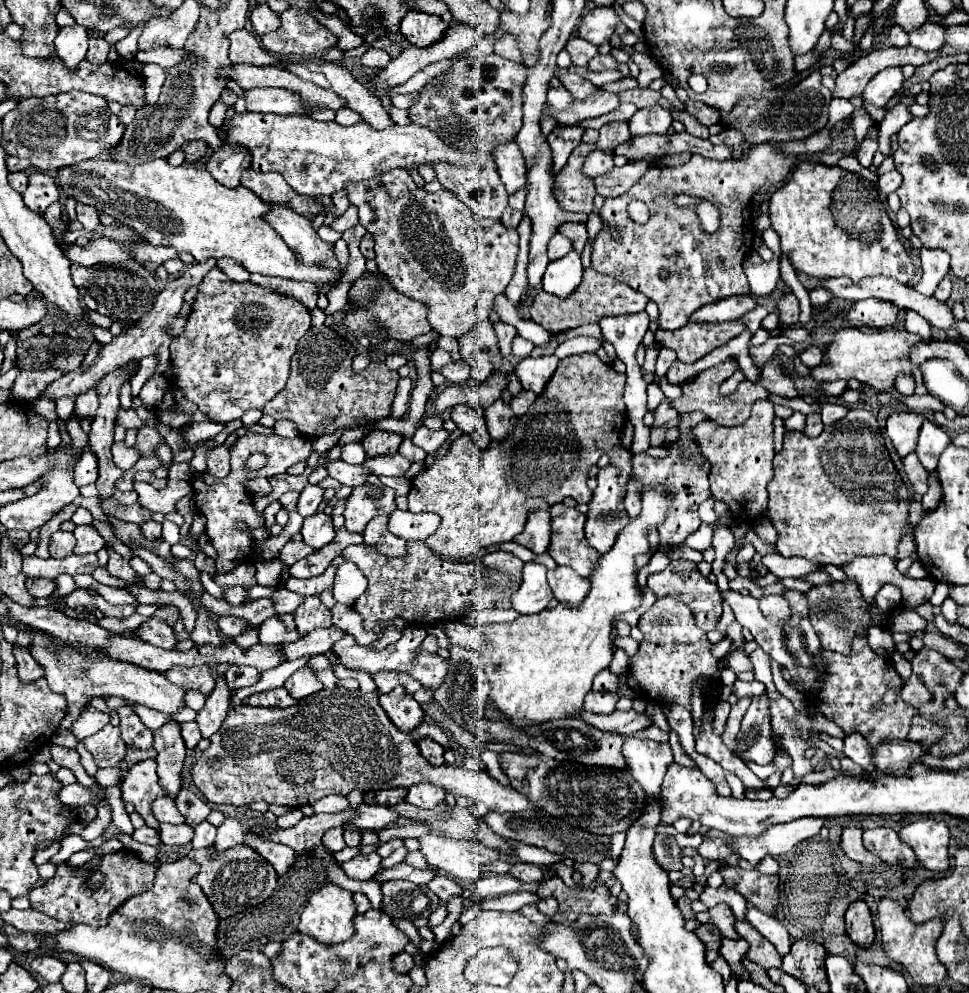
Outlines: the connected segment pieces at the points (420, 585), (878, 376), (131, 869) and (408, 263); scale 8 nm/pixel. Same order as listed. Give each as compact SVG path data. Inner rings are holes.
M408 542L408 556L400 560L388 560L380 552L358 544L344 550L346 560L362 564L362 572L368 578L368 588L353 608L362 616L364 628L372 630L376 622L404 618L408 624L422 626L436 620L464 618L474 610L486 608L510 608L510 596L522 584L522 560L510 552L490 552L474 562L448 562L436 556L424 542Z
M844 328L834 334L830 342L830 350L826 352L828 360L822 364L822 368L814 368L816 376L812 374L812 378L820 382L856 378L862 384L874 388L876 392L888 392L894 388L898 372L912 374L910 350L920 342L932 342L932 340L936 338L930 336L928 340L924 340L918 334L910 334L906 330L896 330L896 328L884 328L884 330L870 332L870 334L864 334L858 328Z
M120 850L114 854L100 856L100 864L92 868L76 868L66 862L60 862L56 866L56 876L50 878L44 886L34 888L28 896L30 896L32 908L50 918L56 918L62 922L74 920L78 924L88 924L88 926L106 926L110 914L114 914L128 898L148 892L148 888L152 888L154 876L156 876L156 866L146 864L144 860L140 860L138 854L130 850ZM90 872L100 872L106 876L104 884L100 884L98 888L92 888L96 892L90 890L90 884L84 886L84 882L88 882L90 878ZM84 888L88 892L84 892Z
M394 168L366 182L348 184L346 188L350 202L360 210L360 224L374 236L376 246L376 264L378 270L392 280L392 286L412 298L422 302L428 308L428 324L442 336L460 338L468 332L476 334L476 345L490 354L492 368L502 366L502 354L498 338L494 334L490 312L494 308L494 298L502 294L514 276L516 256L518 256L518 232L506 228L500 219L485 218L476 222L470 208L460 202L450 190L442 188L440 192L426 192L418 188L406 170Z

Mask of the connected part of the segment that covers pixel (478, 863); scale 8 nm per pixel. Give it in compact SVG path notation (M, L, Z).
M424 834L418 838L418 842L420 852L432 868L460 880L478 880L484 872L484 864L500 858L500 852L486 848L480 842L448 840L436 834Z

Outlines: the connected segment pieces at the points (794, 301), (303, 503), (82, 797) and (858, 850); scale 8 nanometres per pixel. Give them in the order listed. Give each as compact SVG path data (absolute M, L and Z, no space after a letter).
M784 294L778 300L778 328L768 330L770 336L780 336L782 334L782 328L788 328L788 326L798 324L798 312L800 312L798 298L794 294Z
M306 484L306 488L302 490L302 494L298 498L298 504L296 504L298 514L304 516L304 518L316 514L318 512L318 504L322 502L322 494L324 494L324 490L320 486Z
M70 784L70 786L62 786L60 790L56 790L58 800L68 806L68 808L80 808L84 804L96 804L96 796L94 792L88 792L84 788L80 788L80 784Z
M844 828L842 832L842 850L844 854L854 860L854 862L860 862L860 864L872 864L872 866L878 866L880 864L880 858L878 856L872 856L864 844L862 844L862 830L860 828Z

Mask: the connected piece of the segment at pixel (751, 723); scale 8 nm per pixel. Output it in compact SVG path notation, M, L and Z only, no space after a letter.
M768 694L752 698L748 712L744 714L738 738L742 740L742 758L756 764L770 764L776 754L770 726L770 700Z

